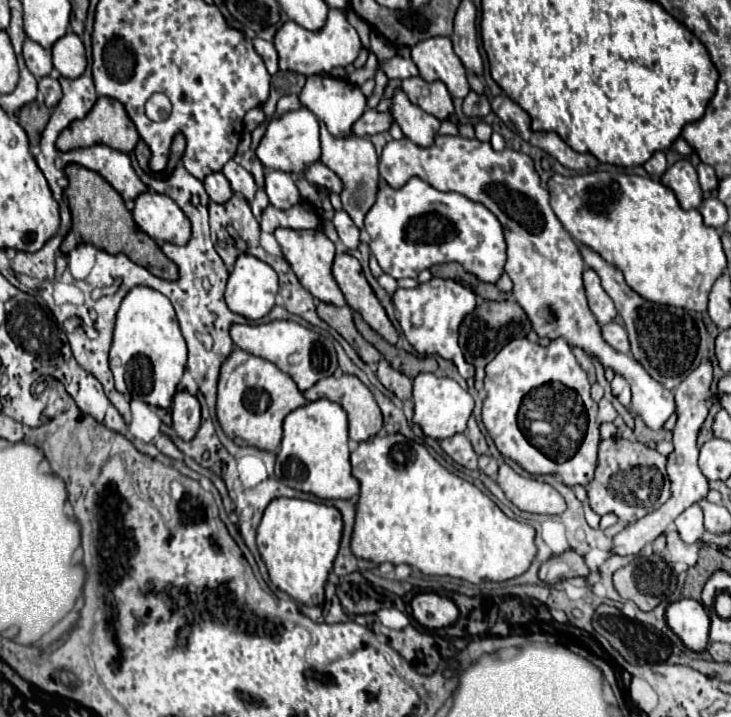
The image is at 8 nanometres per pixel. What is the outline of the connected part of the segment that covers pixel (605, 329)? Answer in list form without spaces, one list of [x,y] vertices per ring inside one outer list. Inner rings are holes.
[[[609,322],[609,324],[603,324],[601,326],[601,332],[603,332],[603,338],[619,352],[629,352],[629,338],[627,338],[627,330],[615,322]]]

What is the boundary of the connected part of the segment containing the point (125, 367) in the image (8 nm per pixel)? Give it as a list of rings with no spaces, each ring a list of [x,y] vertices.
[[[135,286],[125,296],[117,312],[109,362],[115,376],[115,388],[121,394],[157,408],[171,406],[177,384],[185,372],[187,346],[181,336],[175,310],[167,296],[147,286]]]

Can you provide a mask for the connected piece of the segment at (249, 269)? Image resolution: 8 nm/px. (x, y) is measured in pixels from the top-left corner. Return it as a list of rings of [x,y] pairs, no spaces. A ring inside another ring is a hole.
[[[237,258],[229,274],[225,302],[231,312],[249,320],[261,320],[273,306],[277,296],[277,274],[273,268],[257,268],[255,264],[241,266]]]

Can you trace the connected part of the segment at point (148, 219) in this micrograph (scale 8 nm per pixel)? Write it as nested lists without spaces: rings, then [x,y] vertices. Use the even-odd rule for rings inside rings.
[[[147,190],[135,200],[133,218],[157,242],[183,246],[191,238],[191,224],[183,210],[169,196],[157,194],[155,190]]]

